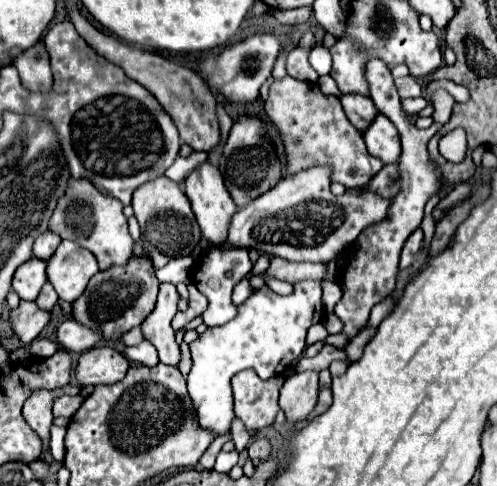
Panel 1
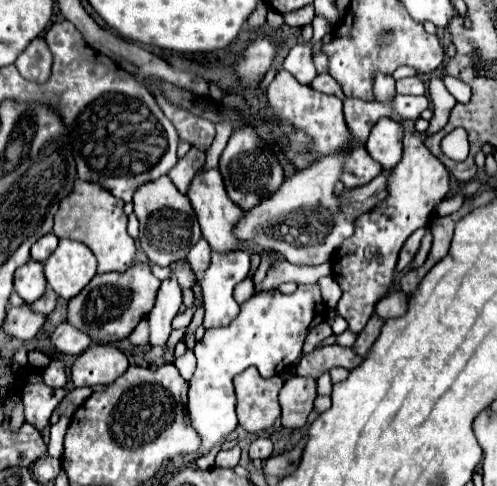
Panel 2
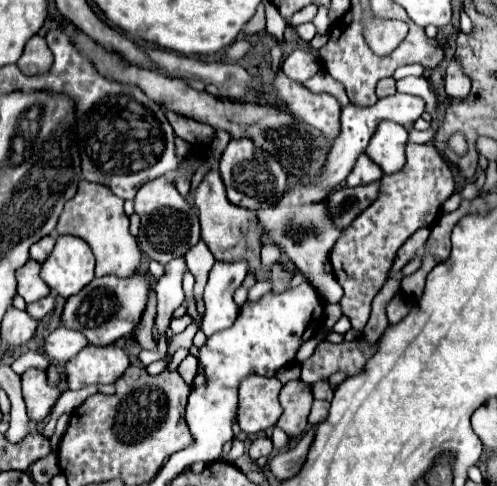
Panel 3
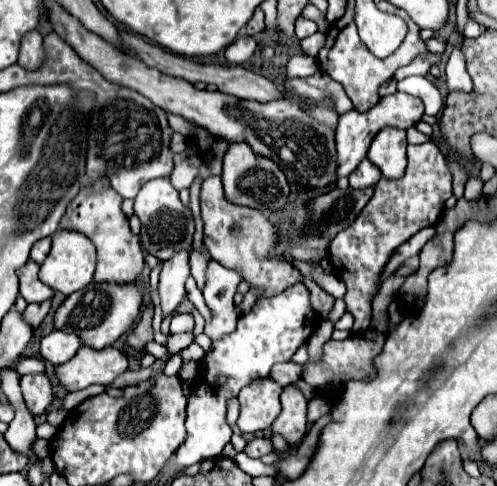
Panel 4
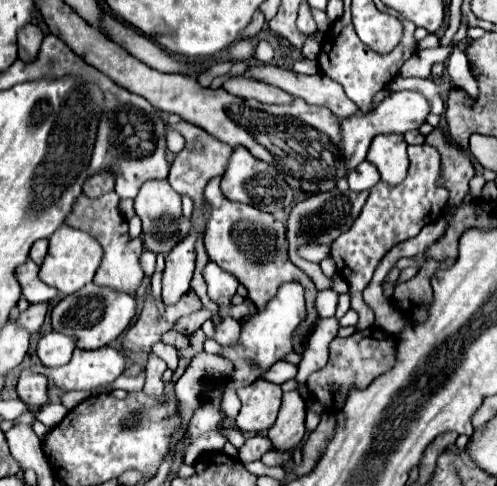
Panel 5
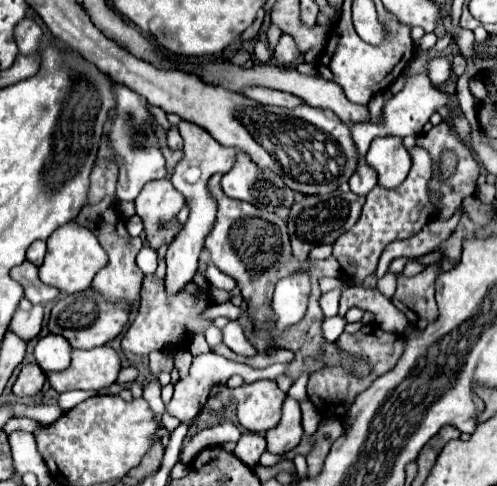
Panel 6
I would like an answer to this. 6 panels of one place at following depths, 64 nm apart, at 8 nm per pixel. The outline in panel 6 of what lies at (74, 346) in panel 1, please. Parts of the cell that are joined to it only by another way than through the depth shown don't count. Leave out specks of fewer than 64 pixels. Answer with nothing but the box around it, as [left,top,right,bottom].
[34,334,72,372]

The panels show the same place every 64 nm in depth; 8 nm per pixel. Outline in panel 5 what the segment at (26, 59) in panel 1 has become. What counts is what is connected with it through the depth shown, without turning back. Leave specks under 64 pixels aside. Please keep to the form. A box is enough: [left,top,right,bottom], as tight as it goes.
[18,24,44,62]

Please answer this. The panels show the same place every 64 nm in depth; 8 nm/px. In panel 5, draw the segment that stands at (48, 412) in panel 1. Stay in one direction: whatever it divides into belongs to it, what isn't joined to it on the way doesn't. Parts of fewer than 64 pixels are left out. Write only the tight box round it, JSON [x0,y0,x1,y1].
[16,370,48,408]

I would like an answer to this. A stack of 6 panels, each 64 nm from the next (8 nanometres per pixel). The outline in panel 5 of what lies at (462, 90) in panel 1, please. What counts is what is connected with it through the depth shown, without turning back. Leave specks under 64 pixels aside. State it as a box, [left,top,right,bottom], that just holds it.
[446,46,478,98]

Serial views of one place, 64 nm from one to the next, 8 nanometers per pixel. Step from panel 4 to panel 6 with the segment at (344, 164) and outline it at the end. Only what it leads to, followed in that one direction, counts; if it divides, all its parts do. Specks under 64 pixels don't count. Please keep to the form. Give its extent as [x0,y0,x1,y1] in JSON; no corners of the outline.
[350,74,448,160]

